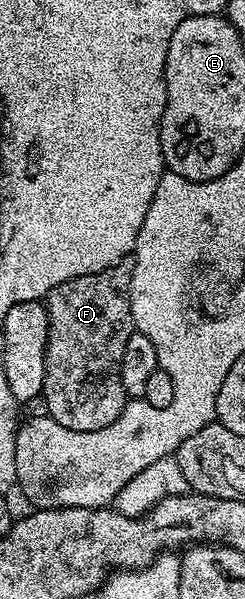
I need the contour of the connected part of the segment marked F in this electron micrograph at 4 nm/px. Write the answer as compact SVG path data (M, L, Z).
M135 255L127 256L106 270L62 282L48 291L48 341L42 394L46 398L49 416L54 418L54 422L58 422L58 426L66 426L66 430L102 430L109 428L117 418L125 415L124 403L129 403L130 398L122 386L120 363L126 350L126 341L134 330L130 310L130 282L135 261Z

